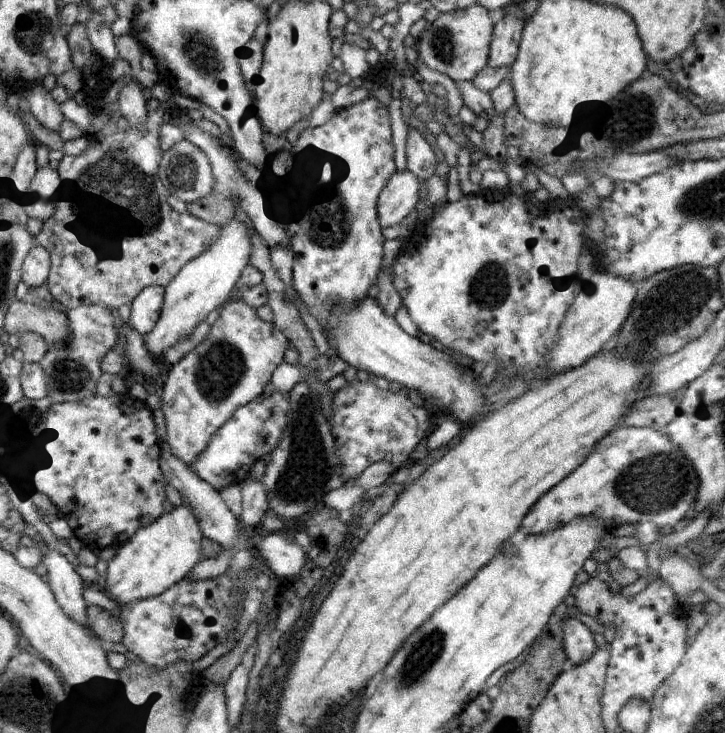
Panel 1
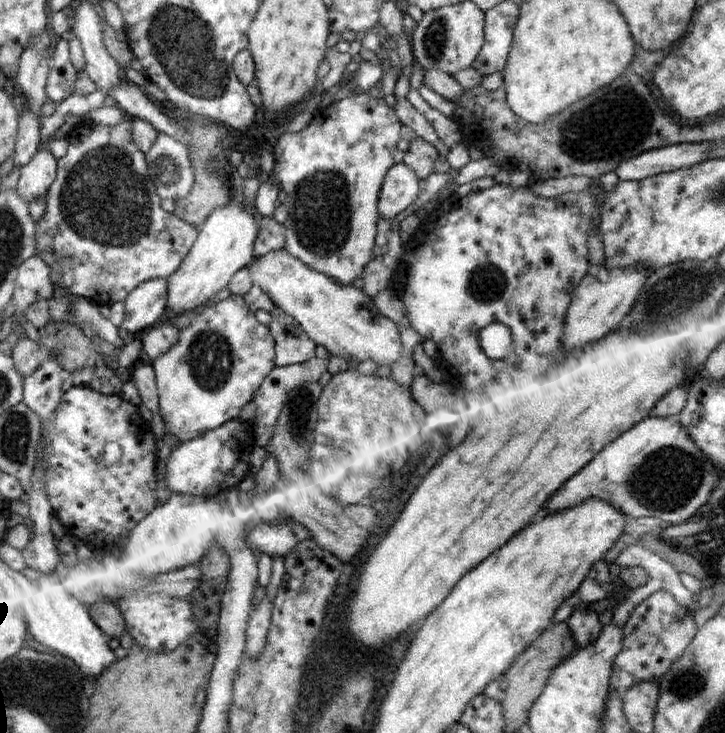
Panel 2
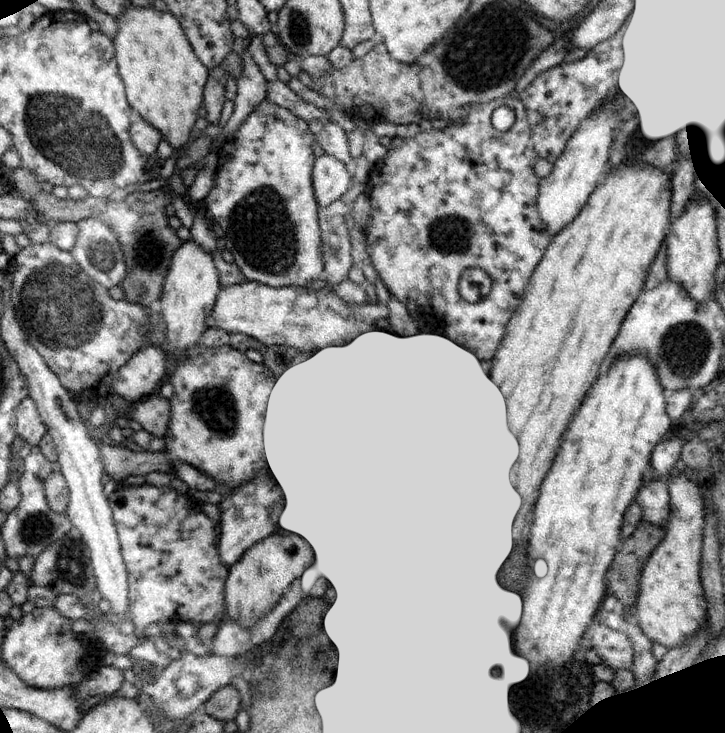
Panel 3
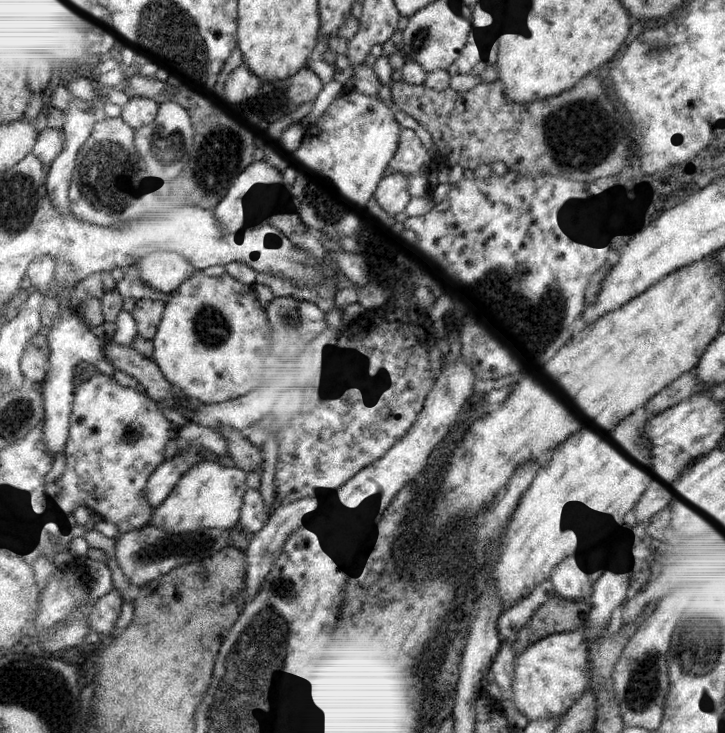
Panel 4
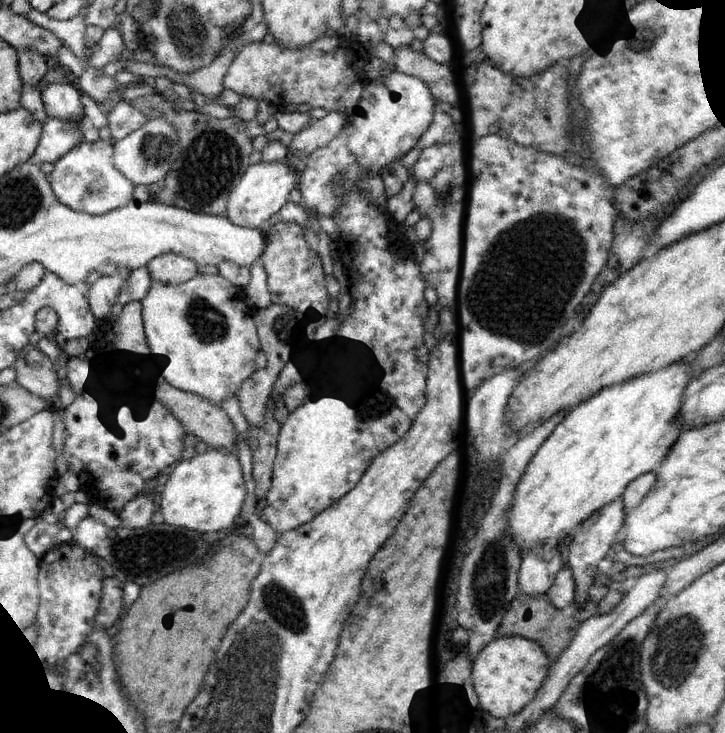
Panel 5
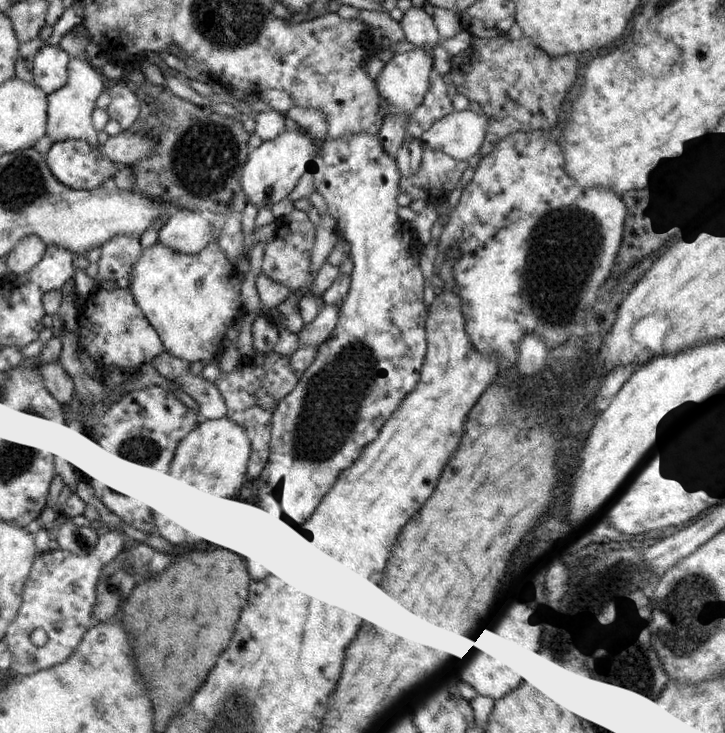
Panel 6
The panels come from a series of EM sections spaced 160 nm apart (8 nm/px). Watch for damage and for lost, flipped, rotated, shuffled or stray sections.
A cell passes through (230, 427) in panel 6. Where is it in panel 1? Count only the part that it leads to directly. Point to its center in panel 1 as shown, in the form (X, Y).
(164, 552)

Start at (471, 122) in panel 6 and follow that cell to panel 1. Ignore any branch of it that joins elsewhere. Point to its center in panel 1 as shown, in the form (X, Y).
(400, 199)

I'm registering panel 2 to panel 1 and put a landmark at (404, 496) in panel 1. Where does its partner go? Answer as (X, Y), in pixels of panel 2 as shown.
(411, 493)

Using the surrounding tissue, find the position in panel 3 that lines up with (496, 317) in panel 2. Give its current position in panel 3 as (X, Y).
(471, 263)

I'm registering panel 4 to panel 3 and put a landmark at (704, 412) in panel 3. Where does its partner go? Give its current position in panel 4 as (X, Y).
(667, 533)

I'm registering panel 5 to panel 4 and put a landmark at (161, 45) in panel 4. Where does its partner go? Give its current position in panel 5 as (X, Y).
(180, 32)

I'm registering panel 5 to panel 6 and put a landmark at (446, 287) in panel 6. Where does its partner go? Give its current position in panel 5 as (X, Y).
(446, 292)

